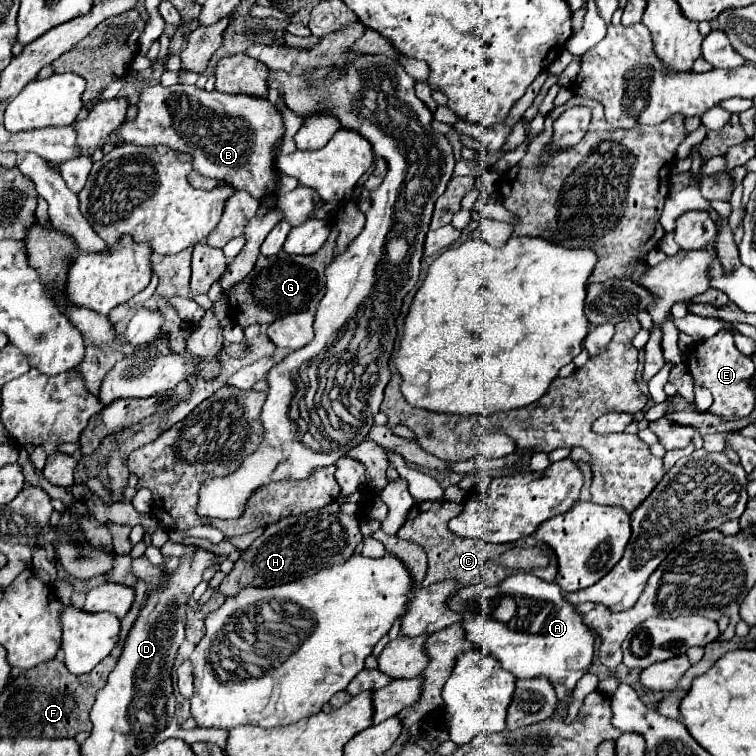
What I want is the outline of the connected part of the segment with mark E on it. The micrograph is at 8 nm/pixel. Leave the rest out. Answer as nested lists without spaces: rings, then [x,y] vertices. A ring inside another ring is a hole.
[[[719,331],[717,335],[695,343],[687,355],[687,371],[689,371],[689,375],[693,375],[695,387],[707,387],[711,391],[711,395],[713,395],[711,413],[719,415],[723,419],[739,419],[739,417],[749,417],[753,413],[753,391],[749,389],[749,381],[753,377],[753,367],[755,367],[753,361],[749,357],[741,355],[739,349],[735,347],[731,331]]]

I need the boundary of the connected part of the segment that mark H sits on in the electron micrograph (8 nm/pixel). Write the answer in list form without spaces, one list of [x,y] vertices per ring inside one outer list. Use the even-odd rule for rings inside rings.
[[[321,507],[303,515],[285,517],[265,529],[239,557],[233,571],[221,583],[219,591],[227,597],[235,597],[245,587],[273,587],[309,577],[321,569],[345,563],[355,547],[363,541],[359,521],[351,515],[341,513],[339,507]]]

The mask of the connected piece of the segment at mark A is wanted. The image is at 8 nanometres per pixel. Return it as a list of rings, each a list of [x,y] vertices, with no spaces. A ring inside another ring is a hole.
[[[531,573],[509,575],[495,587],[485,583],[459,587],[447,599],[447,607],[461,615],[465,639],[487,649],[501,663],[501,667],[513,673],[517,679],[537,675],[547,677],[557,691],[557,707],[565,705],[565,695],[569,695],[575,689],[577,681],[587,673],[593,661],[593,643],[595,643],[593,631],[589,631],[589,627],[581,621],[581,615],[575,613],[575,607],[571,607],[563,599],[561,587],[557,583],[541,581]]]

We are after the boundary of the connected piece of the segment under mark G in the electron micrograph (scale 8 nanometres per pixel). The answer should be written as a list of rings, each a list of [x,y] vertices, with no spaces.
[[[331,227],[331,235],[325,241],[325,245],[319,249],[319,253],[313,255],[289,255],[285,251],[277,253],[277,257],[259,257],[255,271],[247,277],[247,281],[241,281],[233,293],[227,295],[229,309],[233,319],[241,327],[249,327],[251,323],[259,323],[267,327],[269,323],[287,317],[291,313],[299,311],[315,311],[323,293],[325,293],[325,267],[335,257],[335,241],[337,241],[337,229]]]

